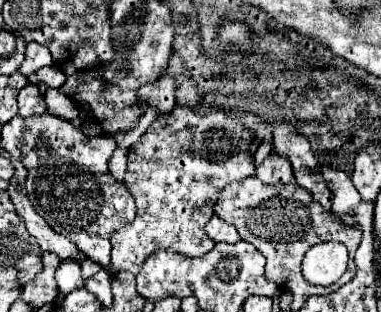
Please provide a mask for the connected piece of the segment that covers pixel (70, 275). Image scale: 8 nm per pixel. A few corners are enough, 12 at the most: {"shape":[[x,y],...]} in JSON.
{"shape":[[61,262],[55,280],[63,294],[85,286],[81,266]]}

